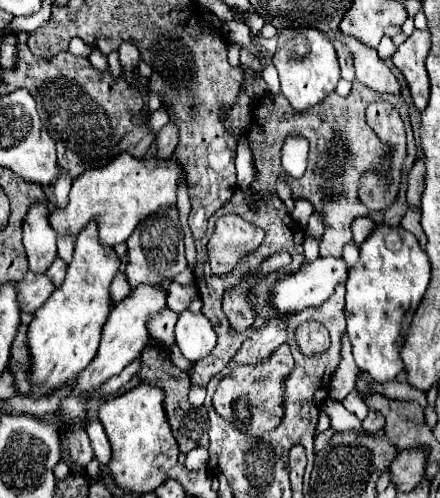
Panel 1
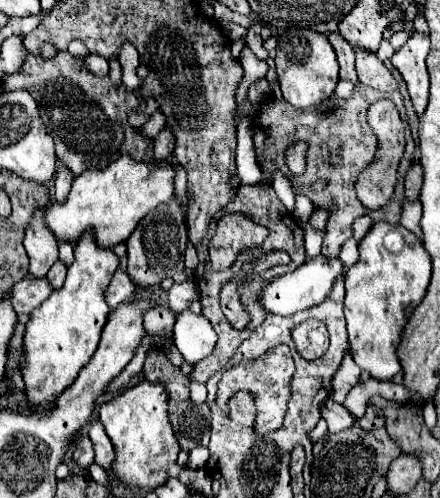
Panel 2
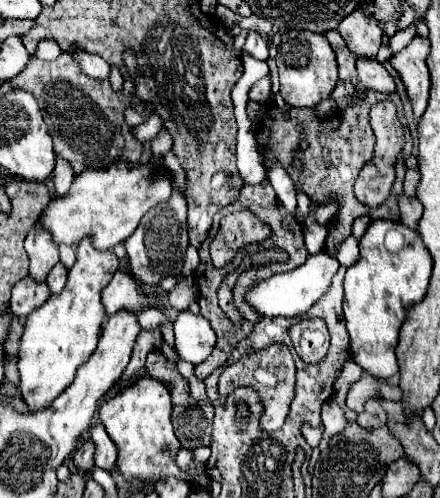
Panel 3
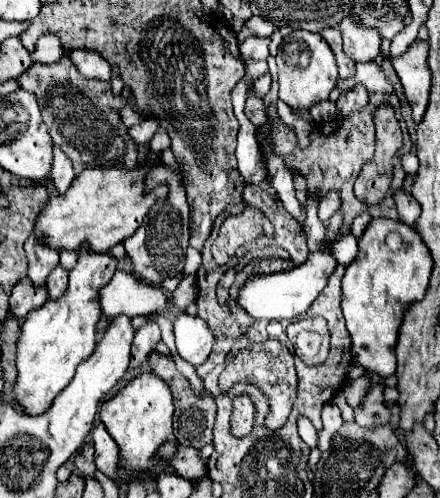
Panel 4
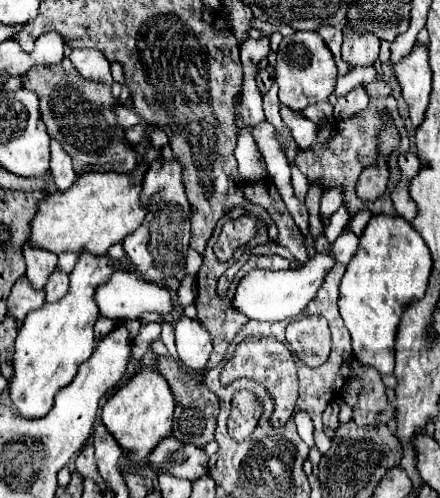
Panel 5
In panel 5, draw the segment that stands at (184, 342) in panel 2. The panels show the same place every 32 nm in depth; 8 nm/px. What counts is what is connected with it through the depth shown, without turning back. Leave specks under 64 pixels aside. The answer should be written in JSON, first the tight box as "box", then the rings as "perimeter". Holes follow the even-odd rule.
{"box":[174,316,212,370],"perimeter":[[[180,316],[178,322],[174,324],[174,330],[180,360],[194,370],[204,368],[212,352],[212,336],[204,328],[204,324],[198,318]]]}

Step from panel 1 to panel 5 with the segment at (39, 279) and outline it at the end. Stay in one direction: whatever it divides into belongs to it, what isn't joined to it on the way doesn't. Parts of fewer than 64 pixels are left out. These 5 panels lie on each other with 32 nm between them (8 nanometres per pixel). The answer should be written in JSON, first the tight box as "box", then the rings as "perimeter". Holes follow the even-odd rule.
{"box":[8,278,46,320],"perimeter":[[[20,278],[12,286],[12,294],[8,298],[8,314],[16,320],[24,320],[30,310],[42,308],[46,302],[44,290],[34,290],[26,278]]]}

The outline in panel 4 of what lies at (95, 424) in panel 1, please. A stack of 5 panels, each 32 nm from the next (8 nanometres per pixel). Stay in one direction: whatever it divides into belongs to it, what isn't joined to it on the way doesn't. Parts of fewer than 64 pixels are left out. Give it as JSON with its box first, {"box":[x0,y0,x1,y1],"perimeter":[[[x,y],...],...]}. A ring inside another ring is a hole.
{"box":[92,424,118,478],"perimeter":[[[104,424],[92,428],[92,442],[96,446],[96,468],[110,478],[116,478],[118,470],[118,446],[112,436],[106,432]]]}

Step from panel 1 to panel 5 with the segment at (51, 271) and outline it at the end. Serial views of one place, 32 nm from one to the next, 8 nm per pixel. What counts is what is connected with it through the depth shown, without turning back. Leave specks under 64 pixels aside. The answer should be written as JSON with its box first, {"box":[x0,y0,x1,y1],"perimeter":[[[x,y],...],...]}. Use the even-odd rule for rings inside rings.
{"box":[44,268,68,302],"perimeter":[[[56,268],[52,272],[52,276],[48,278],[48,284],[44,290],[46,290],[46,302],[60,300],[68,292],[68,276],[64,276],[64,272],[60,268]]]}

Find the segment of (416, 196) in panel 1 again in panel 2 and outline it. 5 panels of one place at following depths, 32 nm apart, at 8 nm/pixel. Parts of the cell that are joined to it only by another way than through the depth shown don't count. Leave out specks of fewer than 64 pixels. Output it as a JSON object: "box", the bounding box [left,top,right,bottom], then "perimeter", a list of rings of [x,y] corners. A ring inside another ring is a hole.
{"box":[406,162,422,200],"perimeter":[[[416,162],[406,174],[406,198],[418,200],[420,188],[422,188],[422,164]]]}

